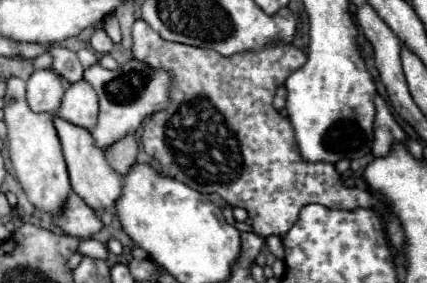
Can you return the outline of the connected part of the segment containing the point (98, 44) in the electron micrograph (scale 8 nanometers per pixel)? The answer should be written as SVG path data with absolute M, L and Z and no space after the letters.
M99 27L95 33L93 33L93 37L91 37L91 47L95 49L95 51L99 51L99 53L111 53L113 51L113 47L115 47L115 43L109 39L109 35L103 31L103 27Z

